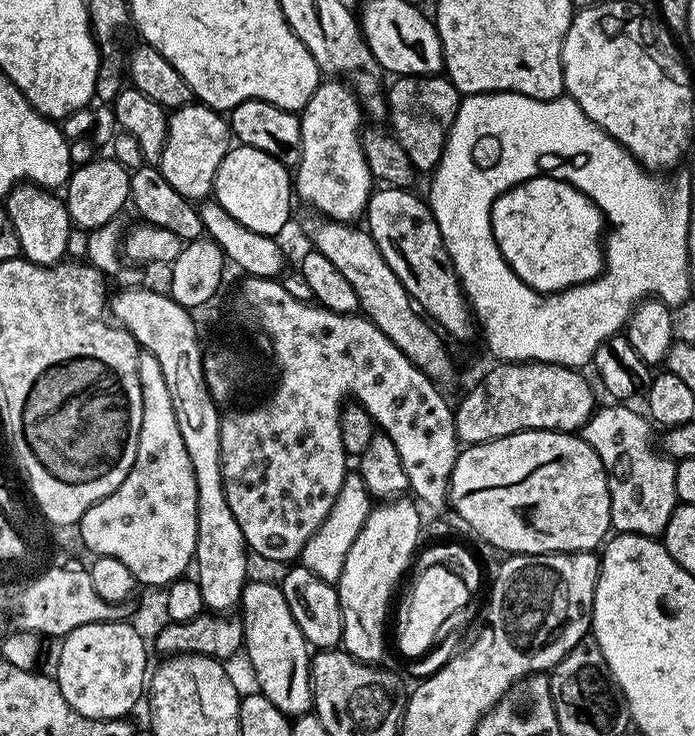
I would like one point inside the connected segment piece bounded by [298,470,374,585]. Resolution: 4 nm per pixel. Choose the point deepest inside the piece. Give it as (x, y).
(325, 555)

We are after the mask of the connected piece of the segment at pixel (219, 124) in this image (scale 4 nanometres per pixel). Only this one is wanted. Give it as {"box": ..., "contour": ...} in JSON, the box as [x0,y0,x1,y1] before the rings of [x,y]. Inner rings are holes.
{"box":[158,102,229,202],"contour":[[[199,102],[177,108],[168,118],[166,150],[162,150],[158,165],[162,178],[186,199],[203,202],[213,195],[218,166],[222,166],[222,158],[226,158],[229,147],[229,121],[215,108]]]}

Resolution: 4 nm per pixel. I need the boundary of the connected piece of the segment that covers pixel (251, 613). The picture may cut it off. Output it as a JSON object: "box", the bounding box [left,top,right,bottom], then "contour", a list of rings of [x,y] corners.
{"box":[238,579,313,718],"contour":[[[253,579],[245,584],[244,593],[240,596],[238,605],[244,621],[244,647],[243,651],[248,652],[248,664],[256,675],[255,687],[264,693],[278,710],[282,710],[289,718],[307,716],[313,711],[312,703],[312,656],[308,640],[298,630],[298,622],[294,622],[294,614],[290,614],[290,606],[282,594],[282,590],[275,583],[267,584],[264,580]]]}

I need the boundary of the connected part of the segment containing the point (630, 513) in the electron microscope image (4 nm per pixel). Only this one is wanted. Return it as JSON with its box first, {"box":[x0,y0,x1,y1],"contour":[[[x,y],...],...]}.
{"box":[582,402,678,537],"contour":[[[620,402],[609,403],[609,408],[597,407],[582,429],[582,439],[585,440],[593,452],[598,454],[602,466],[608,475],[608,489],[610,490],[610,518],[611,527],[617,533],[633,532],[639,536],[659,537],[663,533],[666,522],[670,522],[670,514],[678,503],[674,490],[674,470],[676,461],[671,456],[665,456],[663,451],[652,449],[653,425],[647,415],[638,413],[632,406],[625,406]]]}

